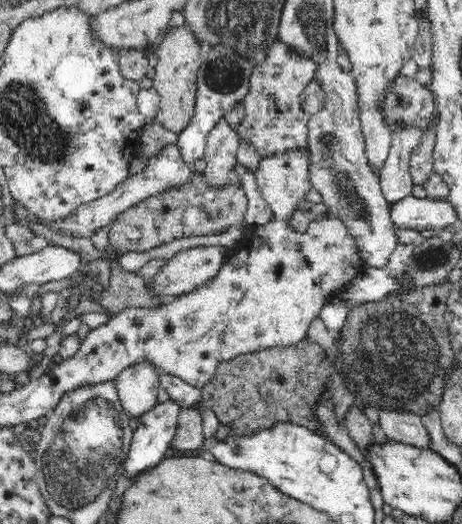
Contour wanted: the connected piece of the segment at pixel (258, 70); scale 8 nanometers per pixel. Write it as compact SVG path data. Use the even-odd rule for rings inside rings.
M281 40L269 48L264 62L253 65L248 92L242 100L245 114L234 128L242 141L252 144L260 160L307 148L308 120L313 116L302 110L301 94L312 80L314 68L316 63L300 57Z

